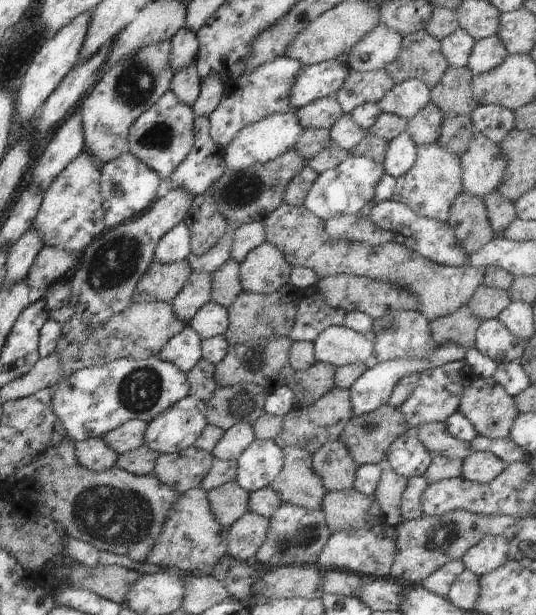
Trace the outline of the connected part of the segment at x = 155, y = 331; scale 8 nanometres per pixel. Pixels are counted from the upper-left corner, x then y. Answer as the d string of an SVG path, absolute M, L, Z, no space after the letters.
M133 302L127 309L111 317L107 323L103 323L97 331L89 335L79 353L79 367L87 369L87 367L101 367L103 363L111 363L121 358L137 361L157 356L167 341L183 331L187 325L188 323L183 323L175 315L170 303Z

